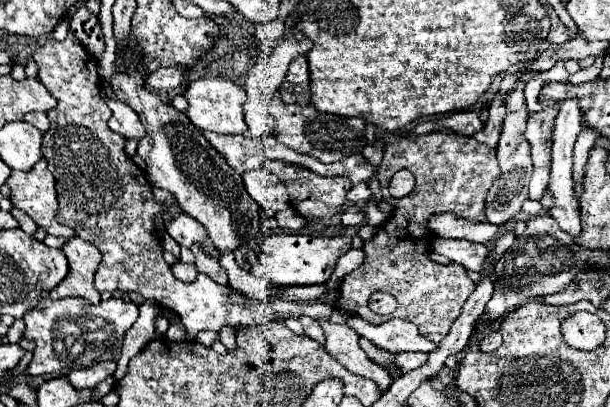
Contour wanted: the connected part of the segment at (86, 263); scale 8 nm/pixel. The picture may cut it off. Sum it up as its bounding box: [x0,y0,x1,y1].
[49,239,101,305]

